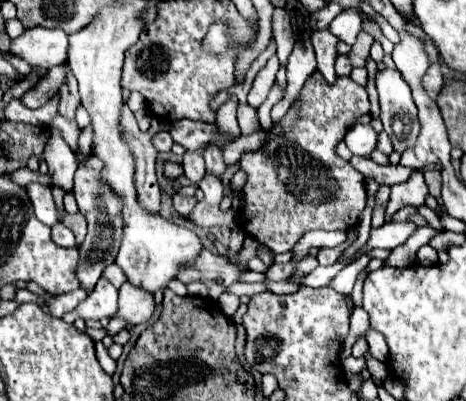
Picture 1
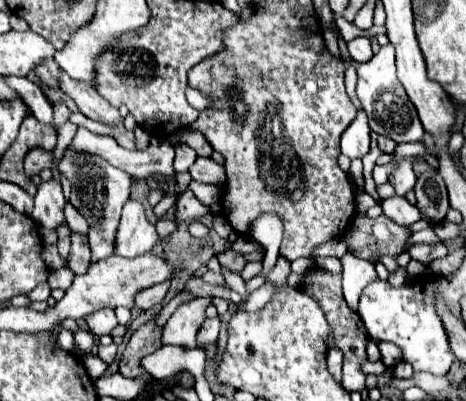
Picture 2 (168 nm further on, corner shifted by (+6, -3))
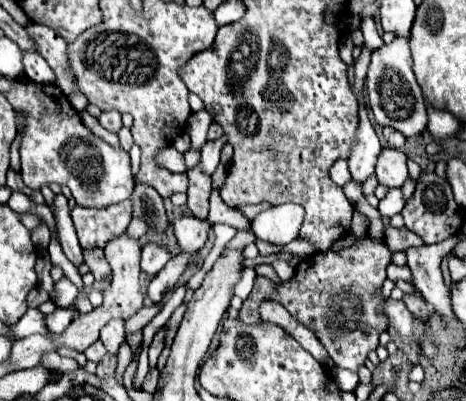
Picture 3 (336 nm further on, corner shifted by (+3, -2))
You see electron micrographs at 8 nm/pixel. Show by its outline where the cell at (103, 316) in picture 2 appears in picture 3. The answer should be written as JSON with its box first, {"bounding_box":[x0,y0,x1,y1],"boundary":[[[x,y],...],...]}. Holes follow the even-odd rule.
{"bounding_box":[100,320,126,354],"boundary":[[[112,320],[112,324],[106,324],[100,332],[100,340],[104,342],[108,354],[118,354],[118,348],[126,340],[124,322],[122,320]]]}

